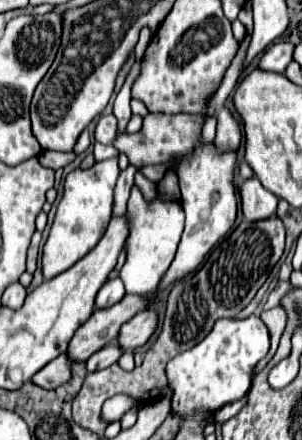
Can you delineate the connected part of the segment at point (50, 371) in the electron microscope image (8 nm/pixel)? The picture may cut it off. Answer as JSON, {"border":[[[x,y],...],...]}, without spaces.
{"border":[[[65,354],[57,356],[53,362],[49,362],[49,366],[43,366],[33,378],[31,382],[35,386],[41,386],[45,390],[53,390],[61,384],[65,384],[69,380],[71,372],[69,372],[69,360]]]}

